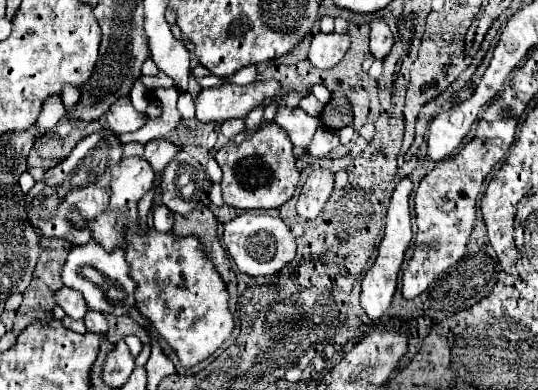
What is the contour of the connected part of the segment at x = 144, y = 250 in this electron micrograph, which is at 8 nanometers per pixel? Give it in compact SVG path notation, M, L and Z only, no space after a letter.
M122 158L122 162L118 162L118 166L114 166L112 170L112 182L110 182L110 204L104 210L104 214L100 214L98 218L86 220L78 210L68 212L70 224L74 228L90 228L92 240L96 244L100 244L106 252L114 250L114 248L122 248L126 254L126 262L130 266L130 278L136 282L136 290L134 290L134 298L136 298L136 308L138 312L150 320L152 330L158 338L162 338L178 356L180 366L184 368L192 368L200 362L204 362L206 358L210 358L224 340L230 338L232 330L234 330L234 316L228 308L228 288L224 284L224 280L220 278L218 270L214 268L214 262L210 260L210 256L202 250L202 244L196 236L184 236L178 238L172 232L158 232L156 228L142 228L140 220L138 220L138 202L140 198L150 190L152 182L154 182L154 170L152 166L144 160L144 158Z

